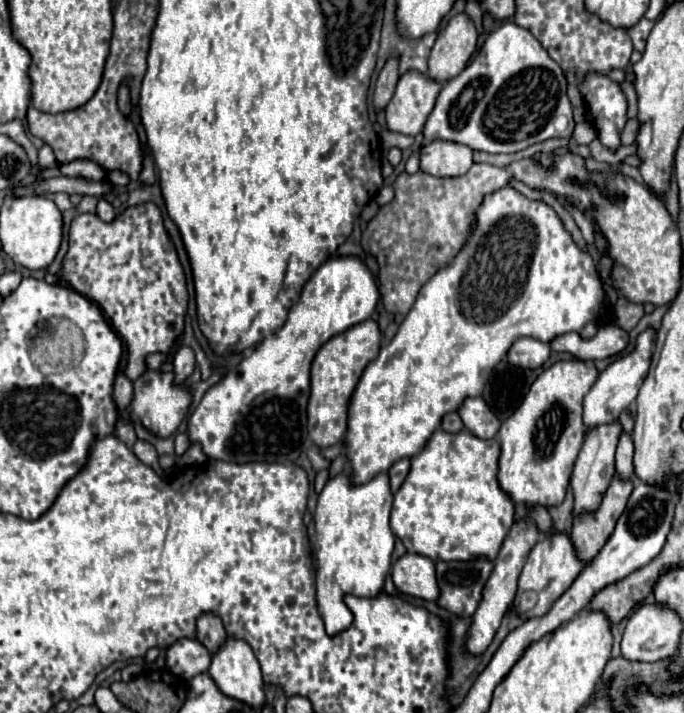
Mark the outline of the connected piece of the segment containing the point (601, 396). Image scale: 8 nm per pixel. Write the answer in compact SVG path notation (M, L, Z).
M646 330L638 336L638 346L634 350L634 354L626 354L622 358L618 358L616 362L612 362L594 382L592 390L584 396L584 426L586 430L602 426L602 424L612 424L618 420L620 412L626 410L638 394L638 388L642 386L642 380L646 378L646 372L650 368L650 358L652 358L652 346L654 346L654 330Z

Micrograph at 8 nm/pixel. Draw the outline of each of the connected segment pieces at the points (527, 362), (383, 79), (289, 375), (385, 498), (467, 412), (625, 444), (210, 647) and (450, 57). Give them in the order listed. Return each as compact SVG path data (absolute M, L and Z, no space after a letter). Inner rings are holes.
M520 338L508 352L508 362L518 368L538 368L550 356L550 344L536 338Z
M390 56L384 64L384 68L378 74L376 80L376 90L374 90L374 106L380 112L382 108L386 108L386 104L390 102L390 98L394 96L400 72L398 72L398 56Z
M332 256L332 258L328 258L328 260L310 276L310 280L304 284L302 294L300 294L300 300L292 306L286 324L284 324L274 336L270 336L270 340L262 340L262 342L258 344L258 348L254 348L252 354L248 354L248 356L236 366L236 372L226 374L226 376L222 378L220 384L212 386L212 388L204 394L202 402L198 404L198 408L194 410L194 414L192 414L190 420L188 420L188 436L190 436L190 442L200 442L204 454L206 454L208 458L212 458L212 460L230 460L230 462L236 462L236 464L242 464L242 462L280 462L280 464L294 464L296 458L300 456L302 440L304 440L304 436L306 436L306 404L308 404L308 398L310 398L310 364L312 364L312 360L314 360L318 348L320 348L326 340L330 340L332 336L336 336L338 332L344 332L346 328L350 328L350 326L354 326L354 324L358 324L358 322L362 322L362 320L368 320L368 318L372 316L372 312L374 312L378 300L380 300L380 290L378 290L378 286L376 286L376 278L374 278L374 274L370 272L370 268L368 268L358 256Z
M348 472L330 478L318 496L314 512L314 558L316 558L316 590L318 610L324 618L330 636L346 630L352 624L352 612L344 604L346 594L376 596L384 588L384 578L390 570L394 534L388 518L392 508L392 490L388 472L374 476L366 484L352 484Z
M482 398L464 400L458 414L462 416L466 430L478 438L494 438L500 430L500 420L492 414Z
M622 430L622 432L620 432L620 438L618 438L618 448L616 448L616 472L618 472L620 476L626 476L626 480L634 476L632 456L634 456L632 436Z
M204 614L198 618L196 640L202 642L210 654L216 654L220 650L220 646L226 642L226 638L228 638L226 630L224 630L222 622L218 620L218 616Z
M456 14L450 18L434 42L428 62L428 76L438 82L458 76L476 50L476 40L478 30L468 14Z

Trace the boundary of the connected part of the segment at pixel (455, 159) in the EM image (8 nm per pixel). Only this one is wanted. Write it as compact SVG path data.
M434 140L422 148L420 168L432 176L462 176L472 166L472 150L458 142Z

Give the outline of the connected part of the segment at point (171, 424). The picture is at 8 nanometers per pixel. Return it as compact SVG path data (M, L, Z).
M146 370L140 378L134 380L134 400L130 408L148 430L152 430L162 438L172 436L176 432L190 406L190 392L184 386L174 386L172 380L174 380L172 372L160 374L154 370Z

